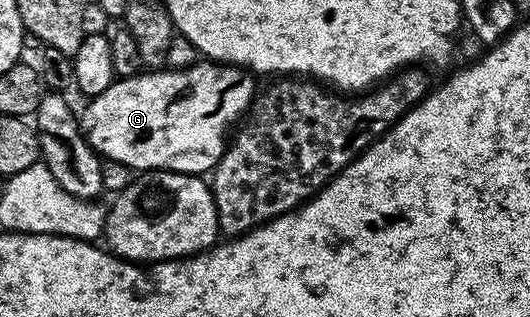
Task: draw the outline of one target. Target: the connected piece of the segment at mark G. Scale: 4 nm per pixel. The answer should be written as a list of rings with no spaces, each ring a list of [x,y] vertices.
[[[198,61],[179,70],[147,69],[128,79],[116,78],[105,93],[94,96],[88,102],[91,104],[81,111],[83,136],[98,156],[107,161],[112,159],[123,167],[132,167],[132,172],[180,171],[202,176],[214,172],[227,150],[229,132],[246,116],[257,94],[255,82],[257,79],[252,72],[214,61]]]

